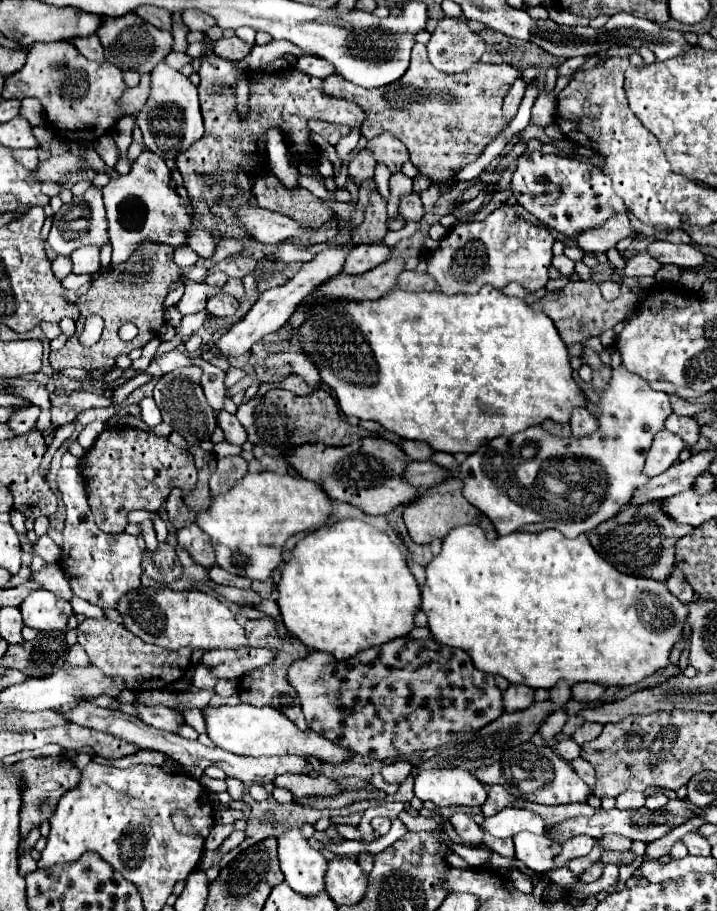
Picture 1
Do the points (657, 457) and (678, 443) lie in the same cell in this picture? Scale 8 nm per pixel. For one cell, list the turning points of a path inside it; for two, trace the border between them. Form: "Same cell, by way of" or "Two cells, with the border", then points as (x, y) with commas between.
Same cell, by way of (662, 443)

